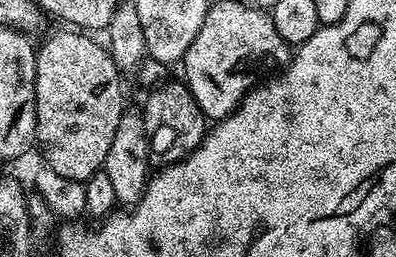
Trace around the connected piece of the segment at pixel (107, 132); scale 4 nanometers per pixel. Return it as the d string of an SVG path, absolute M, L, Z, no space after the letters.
M62 29L43 47L36 51L34 68L36 69L36 132L37 146L42 146L45 166L60 173L61 177L70 178L81 183L92 178L96 172L106 166L108 149L112 145L112 137L116 137L116 125L124 114L122 107L122 79L113 57L105 46L97 43L97 38L74 29Z

